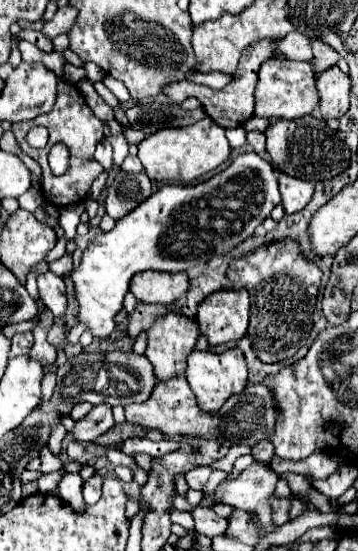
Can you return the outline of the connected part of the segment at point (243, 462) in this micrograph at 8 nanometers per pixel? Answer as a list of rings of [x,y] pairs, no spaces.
[[[251,454],[243,455],[239,457],[234,463],[233,470],[228,474],[228,477],[225,480],[235,479],[241,471],[246,469],[249,465],[254,463],[254,458]]]

